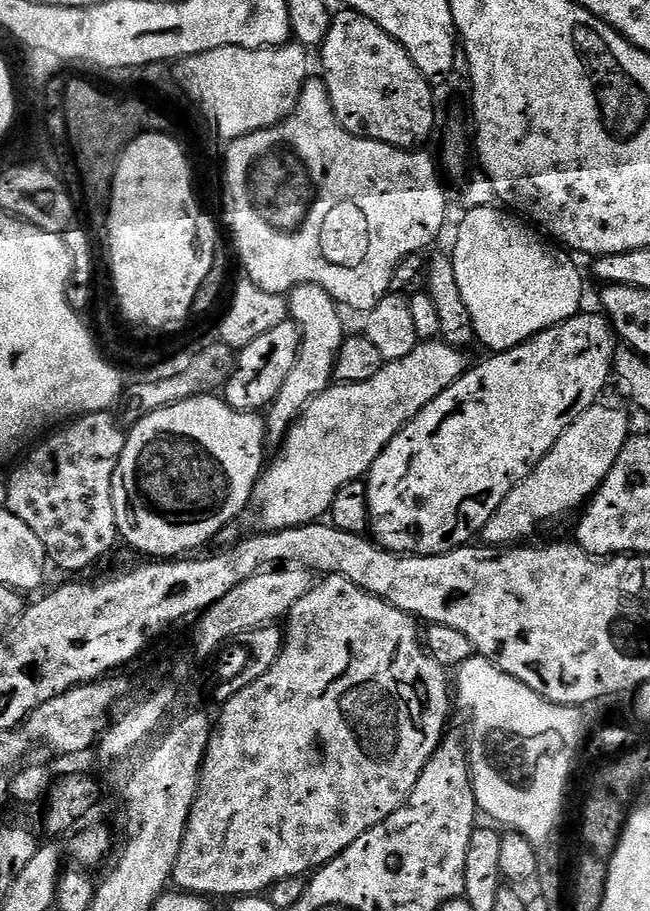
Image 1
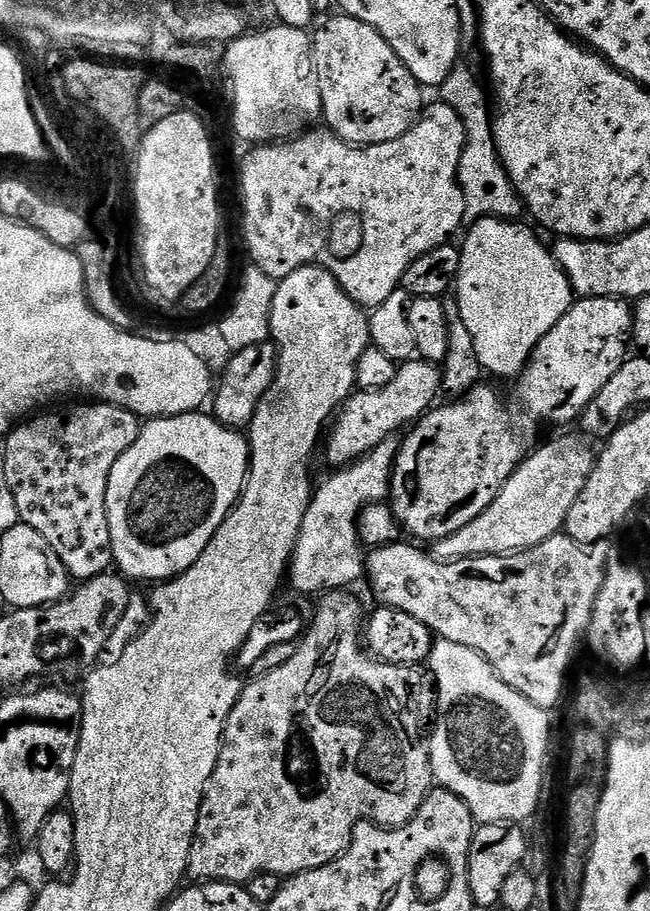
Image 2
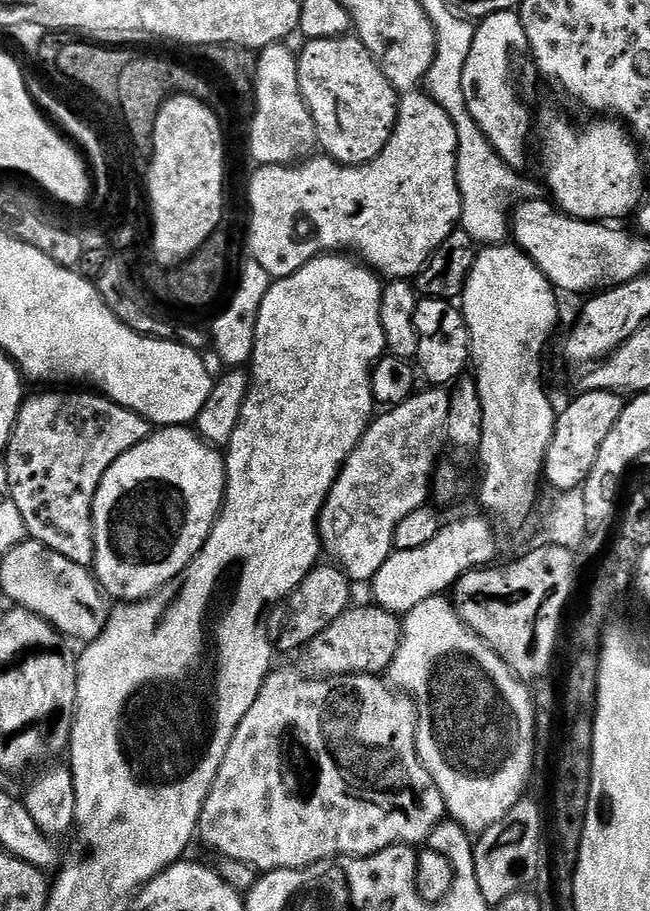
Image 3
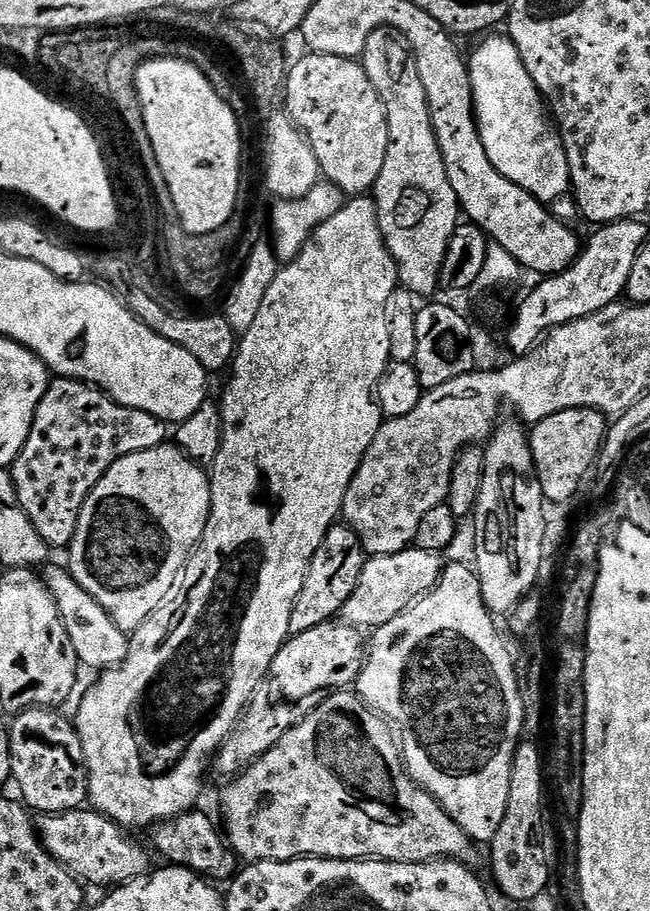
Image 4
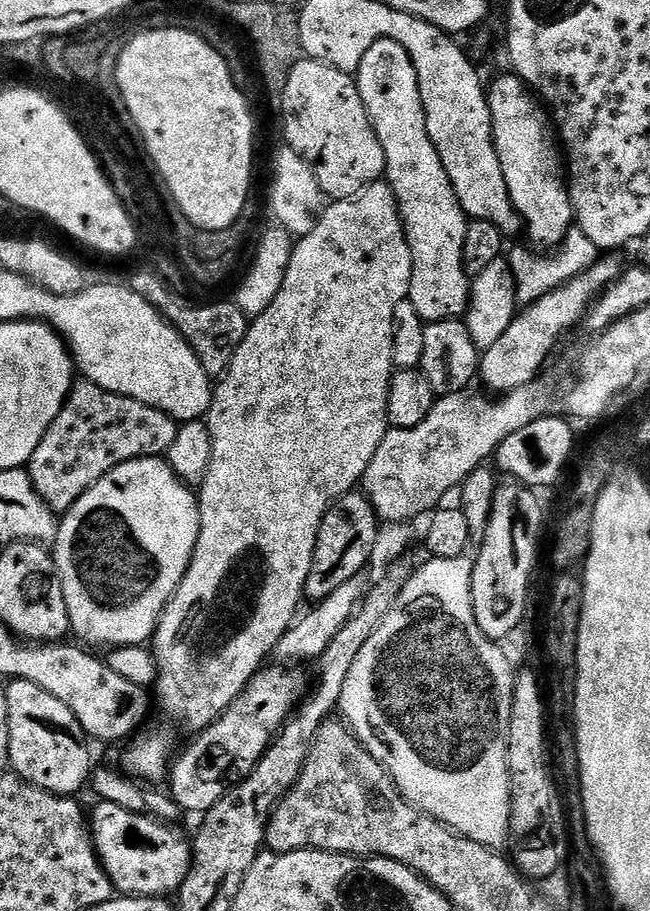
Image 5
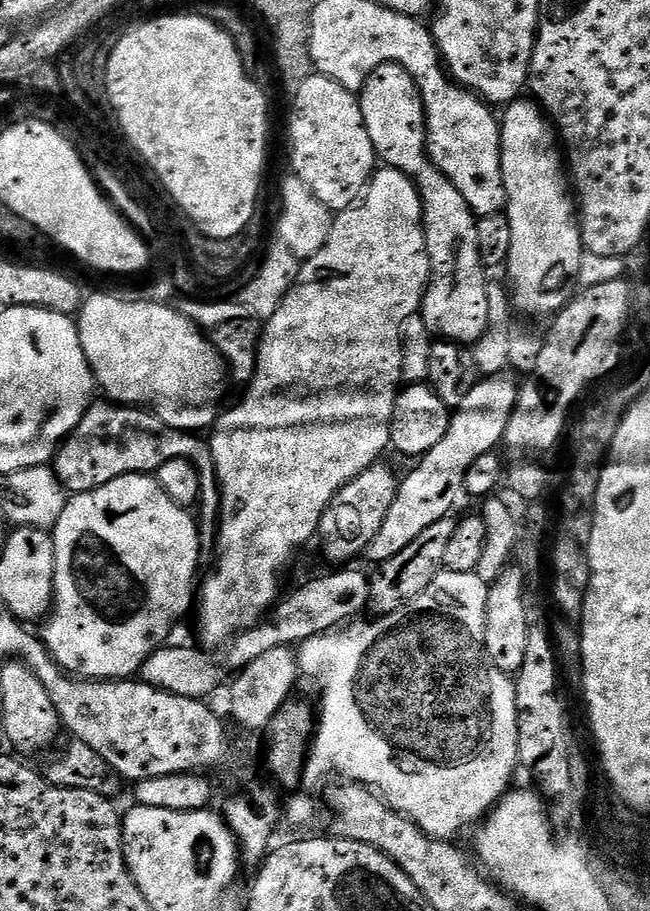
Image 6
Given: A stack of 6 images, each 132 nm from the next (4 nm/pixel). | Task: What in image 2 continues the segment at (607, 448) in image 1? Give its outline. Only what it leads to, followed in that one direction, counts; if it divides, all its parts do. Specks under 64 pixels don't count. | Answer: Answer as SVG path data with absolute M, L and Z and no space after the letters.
M560 436L549 444L541 443L529 452L528 457L516 467L506 486L502 486L498 498L494 498L494 502L490 502L490 506L486 506L486 510L482 510L482 514L478 514L474 522L435 541L430 548L431 555L437 560L465 560L471 556L511 556L514 552L524 552L527 548L538 546L557 535L564 527L566 514L570 514L570 506L574 506L578 494L582 494L582 486L586 486L592 473L594 452L588 449L589 441L584 440L579 440L576 436Z

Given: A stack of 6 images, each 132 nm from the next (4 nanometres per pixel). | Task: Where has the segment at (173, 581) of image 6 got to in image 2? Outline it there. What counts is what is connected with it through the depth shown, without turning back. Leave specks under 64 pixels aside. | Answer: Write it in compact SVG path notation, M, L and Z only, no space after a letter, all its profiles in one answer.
M199 411L149 419L141 427L134 446L130 446L130 450L114 462L114 470L110 470L106 518L110 526L112 563L119 575L129 581L167 582L190 570L240 499L240 492L248 481L247 439L237 429L220 424L215 415L204 415Z

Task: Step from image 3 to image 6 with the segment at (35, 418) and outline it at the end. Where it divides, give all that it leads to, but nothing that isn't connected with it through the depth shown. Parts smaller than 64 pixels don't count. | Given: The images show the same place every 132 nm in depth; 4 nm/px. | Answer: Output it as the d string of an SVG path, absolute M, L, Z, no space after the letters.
M107 398L97 399L86 410L82 422L64 439L56 449L54 471L62 482L65 492L75 494L98 490L114 478L127 476L130 472L155 474L162 462L170 458L186 458L198 470L200 479L200 502L198 505L198 527L200 550L208 554L215 549L218 521L220 519L220 483L211 447L200 441L199 435L183 432L156 416L155 411L144 406L118 404Z

